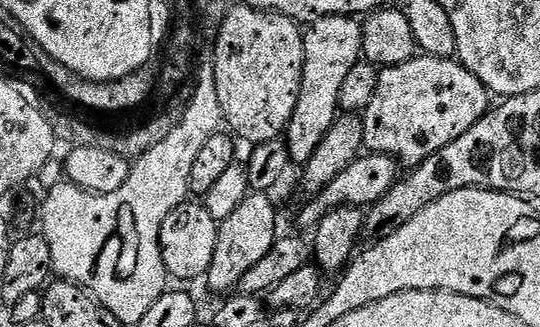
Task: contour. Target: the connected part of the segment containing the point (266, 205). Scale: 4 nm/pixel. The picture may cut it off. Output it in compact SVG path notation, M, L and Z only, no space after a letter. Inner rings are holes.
M250 193L229 217L220 220L215 255L211 257L207 276L211 290L230 292L240 282L243 273L247 273L251 265L256 265L273 248L273 242L279 237L277 215L278 208L273 207L265 193Z

